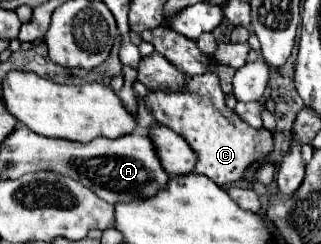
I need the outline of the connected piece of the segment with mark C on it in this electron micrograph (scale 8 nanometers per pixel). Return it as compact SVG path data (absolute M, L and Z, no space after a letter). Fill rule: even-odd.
M214 66L202 76L188 76L188 86L182 92L150 92L146 104L158 124L180 134L198 154L196 172L208 176L218 186L242 180L254 162L264 162L272 152L274 142L268 130L256 130L242 122L224 102Z

